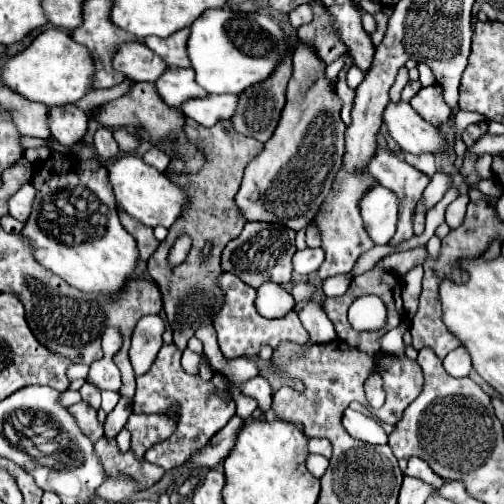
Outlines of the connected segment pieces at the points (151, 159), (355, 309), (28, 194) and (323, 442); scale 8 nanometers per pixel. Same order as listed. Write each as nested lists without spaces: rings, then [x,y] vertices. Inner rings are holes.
[[[151,147],[151,149],[143,155],[143,161],[147,161],[149,165],[153,165],[155,169],[165,171],[165,169],[167,169],[167,165],[169,165],[169,155],[167,155],[167,153],[163,153],[163,151],[161,151],[161,149],[157,149],[157,147]]]
[[[377,295],[359,297],[348,310],[348,321],[354,330],[379,331],[387,321],[387,307]]]
[[[25,183],[11,199],[9,199],[9,215],[15,217],[17,221],[27,221],[29,213],[31,213],[31,205],[33,205],[33,197],[35,197],[35,189],[31,183]]]
[[[309,439],[309,453],[319,453],[323,457],[331,457],[331,443],[327,439]]]

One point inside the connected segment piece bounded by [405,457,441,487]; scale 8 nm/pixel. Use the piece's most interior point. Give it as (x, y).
(417, 468)

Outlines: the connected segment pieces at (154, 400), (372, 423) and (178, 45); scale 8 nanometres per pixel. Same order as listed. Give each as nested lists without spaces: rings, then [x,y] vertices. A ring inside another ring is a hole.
[[[163,345],[151,369],[137,377],[137,393],[133,397],[133,413],[167,413],[173,405],[179,407],[179,419],[173,437],[153,445],[145,453],[147,461],[161,465],[165,471],[183,465],[193,453],[197,453],[197,449],[203,449],[211,441],[217,429],[223,429],[235,415],[235,401],[227,387],[229,381],[223,375],[217,373],[211,381],[203,381],[199,375],[187,375],[179,361],[181,351],[177,351],[175,345]]]
[[[345,409],[343,413],[343,427],[347,429],[347,433],[359,441],[365,443],[373,443],[373,445],[383,445],[387,443],[387,433],[383,431],[381,423],[375,421],[373,417],[367,417],[363,413]]]
[[[189,27],[173,33],[167,39],[161,37],[147,37],[145,45],[155,51],[169,67],[189,67],[189,55],[187,55],[187,39],[189,39]]]

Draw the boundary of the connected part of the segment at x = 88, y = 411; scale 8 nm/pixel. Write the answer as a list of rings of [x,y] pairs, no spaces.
[[[85,401],[77,403],[75,407],[69,407],[69,411],[75,415],[81,431],[91,439],[93,443],[96,443],[104,434],[103,425],[98,422],[97,411],[91,409]]]

